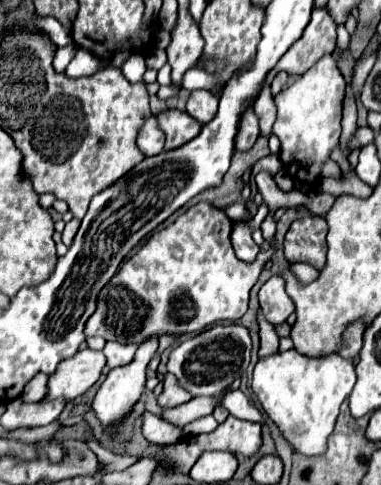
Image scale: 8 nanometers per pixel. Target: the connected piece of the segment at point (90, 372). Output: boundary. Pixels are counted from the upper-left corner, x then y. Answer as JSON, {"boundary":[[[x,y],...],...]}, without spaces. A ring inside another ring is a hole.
{"boundary":[[[83,349],[73,357],[59,363],[55,375],[49,377],[49,399],[65,397],[67,401],[83,395],[99,377],[105,367],[103,351]]]}

